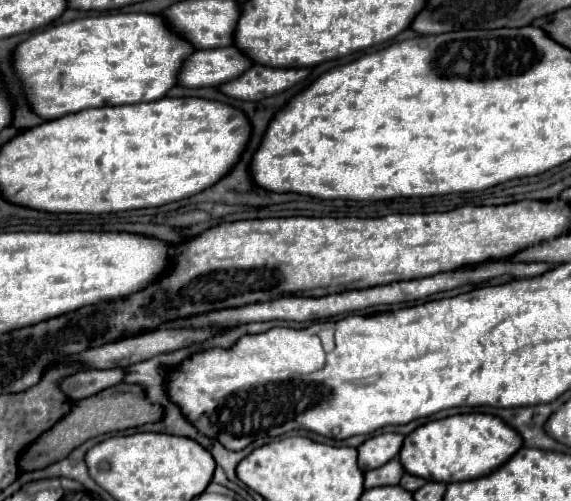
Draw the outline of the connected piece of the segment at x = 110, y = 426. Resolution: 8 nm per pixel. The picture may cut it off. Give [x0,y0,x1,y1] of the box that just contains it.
[19,384,163,472]

